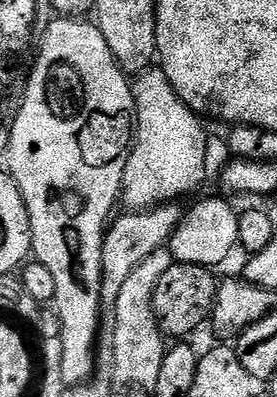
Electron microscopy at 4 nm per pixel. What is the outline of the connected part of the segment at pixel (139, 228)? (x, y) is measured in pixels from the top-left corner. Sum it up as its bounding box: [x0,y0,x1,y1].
[99,203,184,318]

